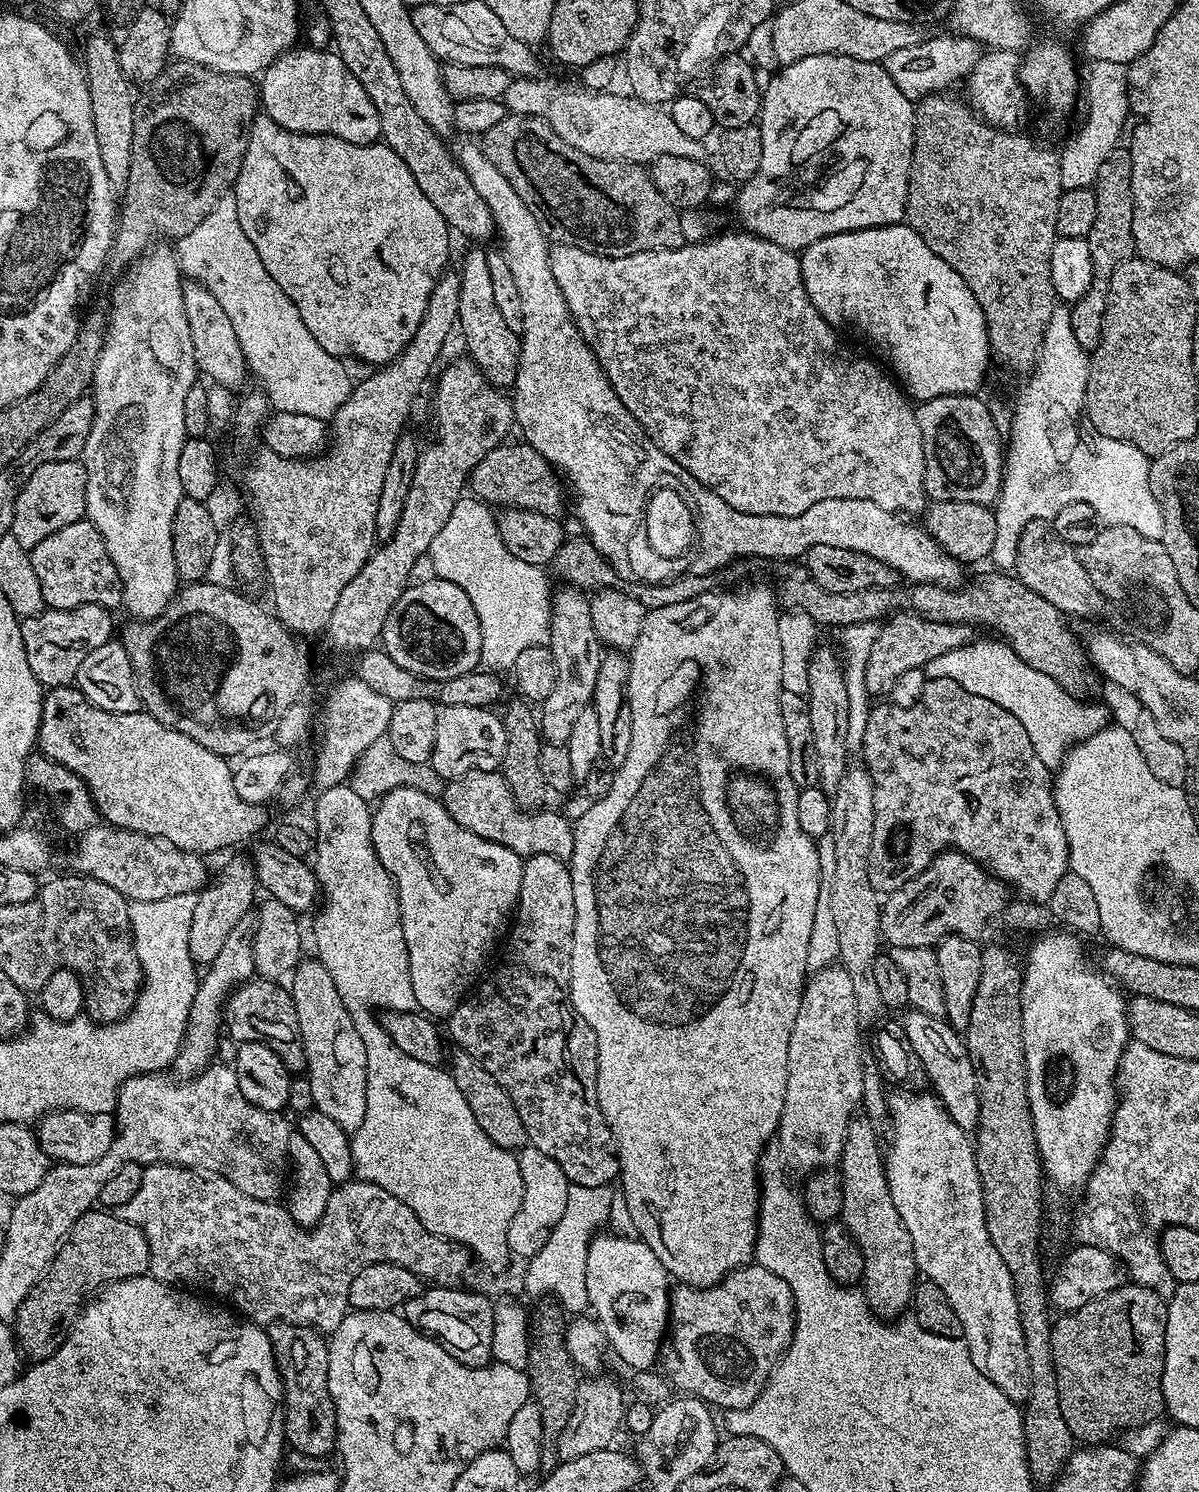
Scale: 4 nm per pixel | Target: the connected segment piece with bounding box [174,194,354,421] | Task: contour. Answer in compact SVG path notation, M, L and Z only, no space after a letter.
M226 194L210 210L210 214L203 216L198 223L193 224L186 235L175 241L174 251L180 262L181 273L189 281L206 286L214 298L218 298L222 310L226 310L226 318L230 318L234 325L234 334L238 334L238 346L242 346L244 361L248 364L249 373L257 376L264 385L263 391L268 397L269 405L276 412L289 412L299 416L309 416L315 420L327 421L335 416L336 411L348 400L354 387L354 380L348 377L348 372L343 368L341 361L322 350L306 330L306 322L302 322L302 314L286 298L284 291L270 278L270 270L262 266L250 238L242 230L242 222L238 222L238 206L235 195Z

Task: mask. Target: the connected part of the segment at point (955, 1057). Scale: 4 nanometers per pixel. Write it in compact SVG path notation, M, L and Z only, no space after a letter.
M912 1010L904 1020L903 1039L912 1052L920 1059L924 1073L928 1075L928 1084L934 1089L944 1109L960 1129L966 1133L975 1133L980 1126L980 1095L976 1085L976 1071L968 1057L967 1043L961 1033L940 1016L931 1016L926 1012Z

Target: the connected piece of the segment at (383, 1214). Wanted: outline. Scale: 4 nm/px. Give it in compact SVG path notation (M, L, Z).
M180 1162L175 1164L149 1164L144 1169L142 1186L138 1186L138 1194L134 1194L134 1198L130 1198L130 1202L124 1204L122 1215L130 1223L140 1225L140 1228L146 1234L146 1242L150 1246L148 1272L154 1279L162 1280L169 1286L192 1286L188 1284L197 1284L200 1288L209 1288L214 1295L221 1296L224 1300L229 1300L229 1302L224 1302L231 1305L237 1313L247 1317L253 1324L261 1326L269 1326L268 1324L272 1323L272 1325L275 1325L277 1322L307 1324L314 1326L316 1331L321 1334L335 1332L337 1326L342 1322L342 1318L348 1315L350 1311L348 1302L350 1284L360 1270L370 1266L370 1264L397 1264L403 1268L408 1268L415 1276L421 1277L425 1281L433 1282L438 1286L452 1286L457 1283L456 1276L462 1275L467 1270L468 1259L470 1260L470 1253L467 1248L459 1244L453 1244L452 1241L445 1240L443 1236L430 1234L430 1230L426 1230L426 1226L422 1226L422 1222L418 1222L414 1210L410 1210L410 1206L406 1206L406 1202L394 1198L394 1194L390 1194L388 1190L384 1190L380 1186L374 1186L373 1183L366 1183L361 1180L351 1180L333 1187L330 1198L326 1202L326 1209L323 1210L322 1218L319 1219L319 1222L313 1224L311 1228L303 1228L300 1224L294 1222L294 1218L288 1213L288 1209L283 1203L270 1200L259 1201L258 1198L248 1197L224 1176L204 1175L197 1169L189 1168Z

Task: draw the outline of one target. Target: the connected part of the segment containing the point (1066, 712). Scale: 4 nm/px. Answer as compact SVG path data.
M973 639L971 644L951 653L950 674L954 682L970 690L970 694L978 694L978 698L986 698L1002 706L1002 710L1014 714L1014 718L1018 718L1018 722L1026 726L1026 734L1030 734L1030 742L1034 742L1036 752L1063 753L1069 746L1109 727L1106 709L1095 708L1092 704L1075 704L1072 701L1073 693L1063 689L1054 678L1031 669L1012 647L1001 643L996 640Z

